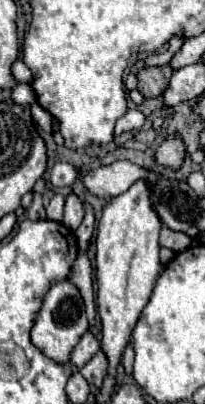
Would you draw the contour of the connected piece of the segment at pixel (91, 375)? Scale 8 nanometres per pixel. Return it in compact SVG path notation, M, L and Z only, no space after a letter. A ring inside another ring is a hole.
M99 350L79 372L83 374L83 378L85 378L91 386L99 388L101 382L103 382L103 378L105 378L105 374L107 374L107 358L105 358L105 354Z

